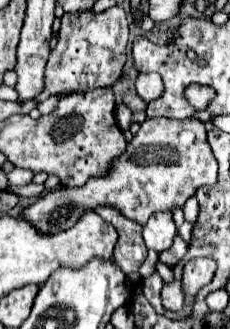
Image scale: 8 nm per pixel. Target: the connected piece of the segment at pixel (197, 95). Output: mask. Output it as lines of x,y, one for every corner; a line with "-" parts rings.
192,84
192,86
188,86
188,88
186,88
187,101
192,104
194,108
198,108
198,110
206,108
206,106
208,106
208,102
210,102
212,98
214,98
214,90
212,90
212,88
208,88
208,86

